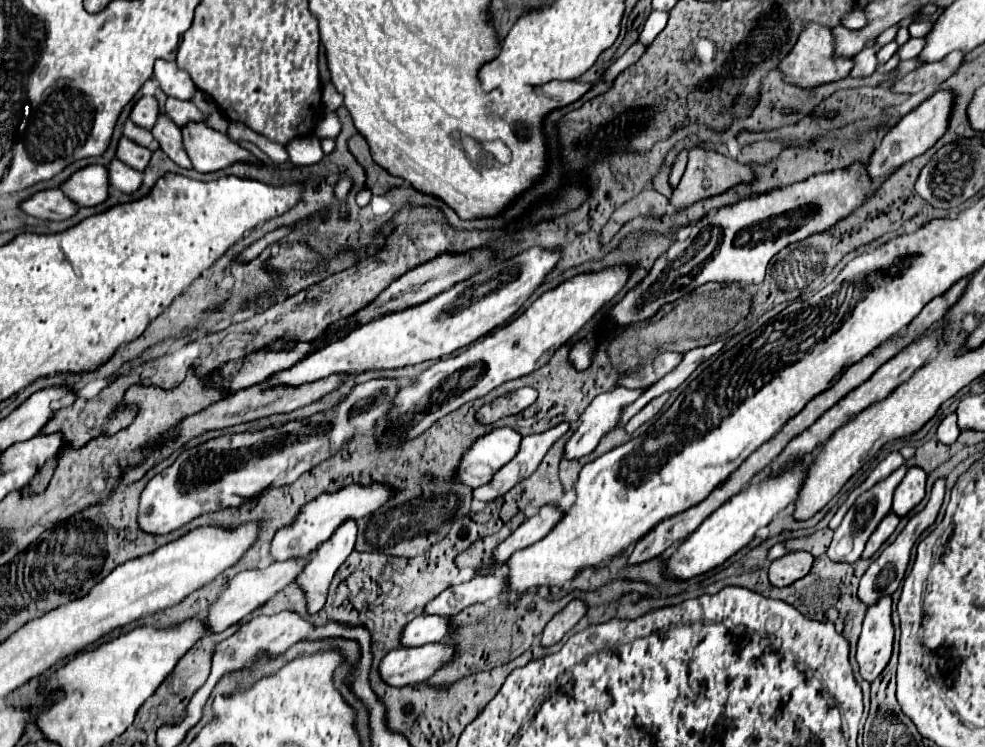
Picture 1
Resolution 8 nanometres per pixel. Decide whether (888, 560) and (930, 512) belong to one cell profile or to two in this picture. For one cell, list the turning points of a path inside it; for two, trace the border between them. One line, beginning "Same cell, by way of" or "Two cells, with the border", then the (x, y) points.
Same cell, by way of (915, 536)

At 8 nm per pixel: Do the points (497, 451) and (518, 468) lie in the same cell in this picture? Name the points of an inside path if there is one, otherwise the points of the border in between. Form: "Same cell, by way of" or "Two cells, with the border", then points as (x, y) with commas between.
Two cells, with the border (473, 489), (488, 484), (502, 466), (509, 464), (510, 460), (513, 460), (518, 455), (523, 437)

